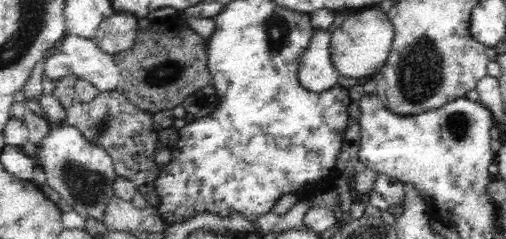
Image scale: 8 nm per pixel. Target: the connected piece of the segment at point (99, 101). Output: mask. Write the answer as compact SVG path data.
M113 89L99 92L91 102L73 100L66 112L65 125L75 126L85 139L106 150L112 158L116 176L130 180L150 206L157 209L161 201L155 191L155 180L161 174L161 165L155 161L155 152L162 148L164 140L154 130L153 115L138 109L124 92Z

